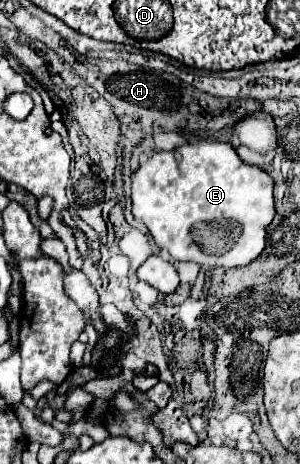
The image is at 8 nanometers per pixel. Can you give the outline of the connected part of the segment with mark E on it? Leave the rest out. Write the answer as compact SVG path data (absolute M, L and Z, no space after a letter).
M204 139L198 143L188 143L182 145L174 151L154 151L146 161L140 163L138 171L132 175L132 215L136 221L144 223L150 231L150 235L154 237L156 245L160 249L166 249L174 261L192 261L198 265L208 265L208 267L224 267L224 269L232 269L232 267L246 267L250 265L266 247L266 229L272 223L276 209L274 209L274 197L272 197L272 189L274 189L274 181L268 173L264 173L262 169L244 163L234 147L230 143L220 143L220 141L212 141L212 139Z

